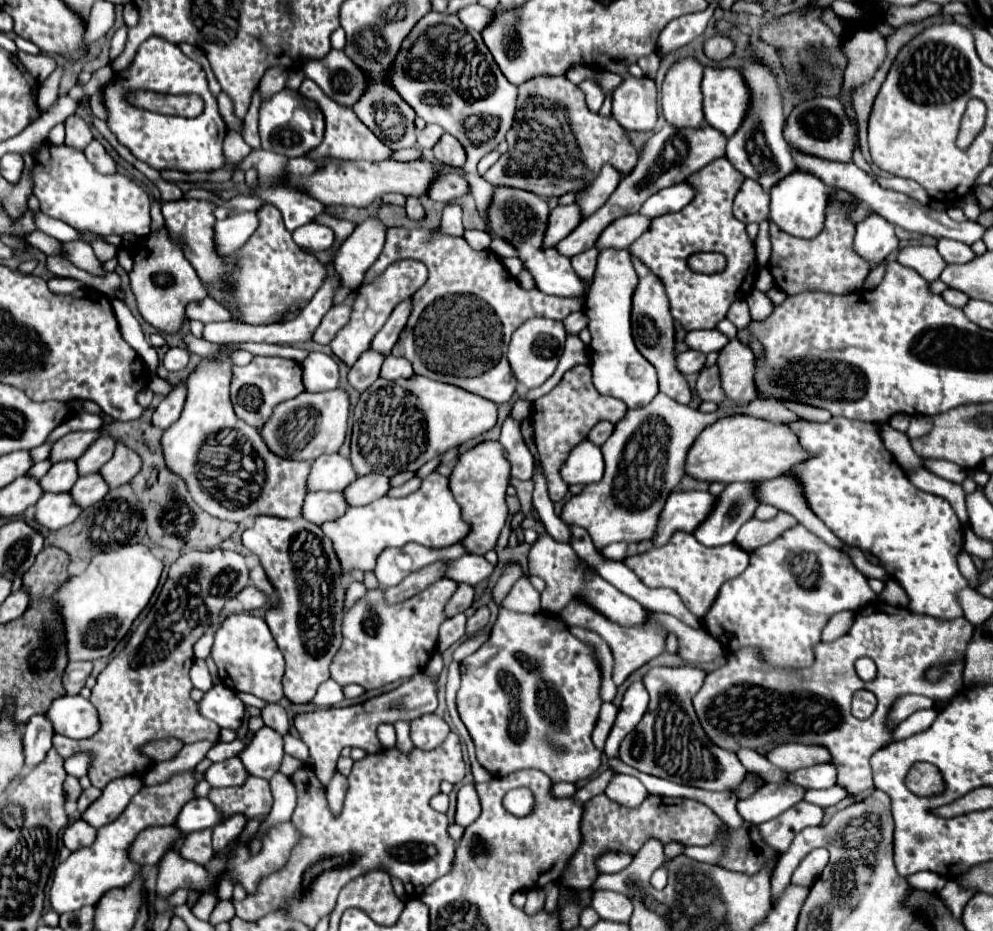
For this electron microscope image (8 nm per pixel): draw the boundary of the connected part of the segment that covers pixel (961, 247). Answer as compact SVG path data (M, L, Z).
M937 240L937 250L949 264L965 264L977 256L967 244L955 240Z

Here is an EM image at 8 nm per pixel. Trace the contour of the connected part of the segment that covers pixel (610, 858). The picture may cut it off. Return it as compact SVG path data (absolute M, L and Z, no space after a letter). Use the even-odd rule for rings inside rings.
M607 852L597 860L597 868L601 872L617 872L621 868L625 868L633 857L625 853ZM625 862L625 864L623 864Z

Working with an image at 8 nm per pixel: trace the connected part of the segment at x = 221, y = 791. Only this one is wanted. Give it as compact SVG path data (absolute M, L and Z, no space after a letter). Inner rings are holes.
M249 776L243 786L235 788L213 788L209 798L215 806L219 806L225 814L225 820L233 814L245 814L247 818L267 814L271 808L271 792L269 782Z

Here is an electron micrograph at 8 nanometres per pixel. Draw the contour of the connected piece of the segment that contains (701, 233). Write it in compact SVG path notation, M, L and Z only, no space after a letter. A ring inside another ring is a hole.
M717 158L699 174L693 174L689 182L693 184L697 196L683 212L671 214L667 218L655 218L651 228L629 246L639 262L643 262L657 278L661 278L669 304L671 316L689 332L715 328L721 322L735 300L745 300L755 282L755 246L745 232L745 224L735 220L731 214L731 204L735 194L743 184L743 174L733 168L727 158ZM695 252L721 252L727 258L727 268L721 274L707 276L695 274L687 266L687 258Z

